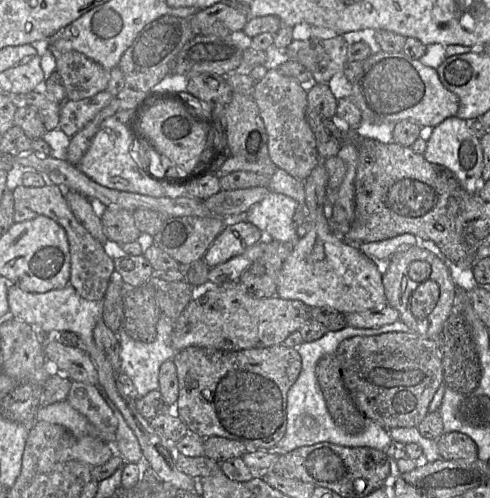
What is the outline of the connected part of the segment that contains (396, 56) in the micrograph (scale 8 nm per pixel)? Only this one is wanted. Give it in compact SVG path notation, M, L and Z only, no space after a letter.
M375 51L362 63L362 71L351 82L352 93L349 96L361 110L362 118L387 123L409 120L421 127L435 127L445 119L456 116L459 98L441 83L436 69L403 52Z

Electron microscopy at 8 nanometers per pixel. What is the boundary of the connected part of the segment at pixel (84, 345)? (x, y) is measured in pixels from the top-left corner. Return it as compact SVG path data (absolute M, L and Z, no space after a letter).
M71 284L44 293L26 292L16 285L9 285L7 296L10 317L34 326L44 335L51 331L74 332L79 337L77 347L91 352L91 344L95 344L93 331L97 321L102 319L103 301L83 298Z

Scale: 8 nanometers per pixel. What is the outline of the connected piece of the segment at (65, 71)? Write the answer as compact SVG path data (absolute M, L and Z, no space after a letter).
M53 36L48 41L49 44L46 44L44 48L49 50L56 60L56 72L61 77L68 100L82 100L106 90L110 79L108 70L84 54L71 50L71 45L66 40Z

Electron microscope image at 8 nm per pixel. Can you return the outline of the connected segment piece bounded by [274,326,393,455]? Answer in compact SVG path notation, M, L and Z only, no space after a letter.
M346 326L339 331L327 331L320 339L313 342L304 342L296 348L302 359L302 369L298 379L287 394L287 428L285 436L274 449L278 455L322 442L346 447L370 447L384 452L393 442L388 429L367 417L364 430L356 435L347 433L337 425L327 408L323 392L316 377L316 366L319 360L327 354L336 353L338 345L343 340L354 336L372 336L378 334L381 334L381 330L377 331L377 328Z

